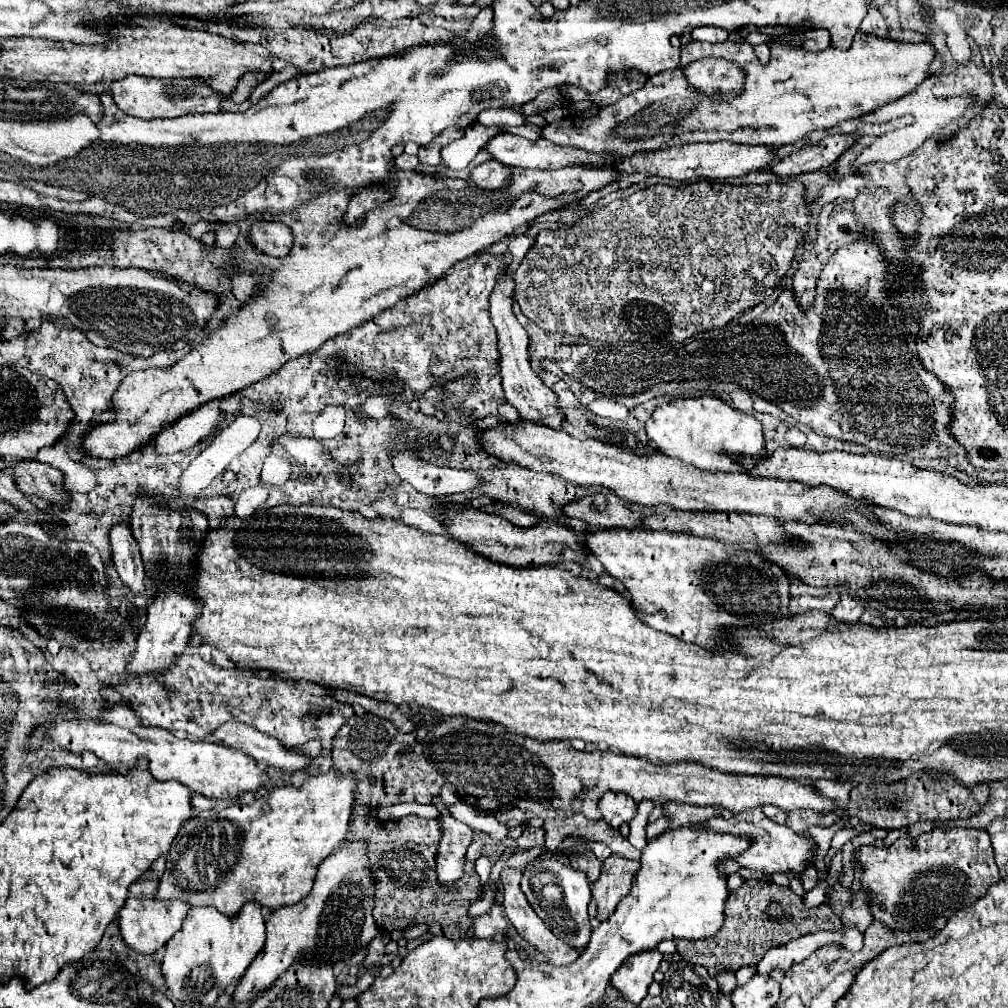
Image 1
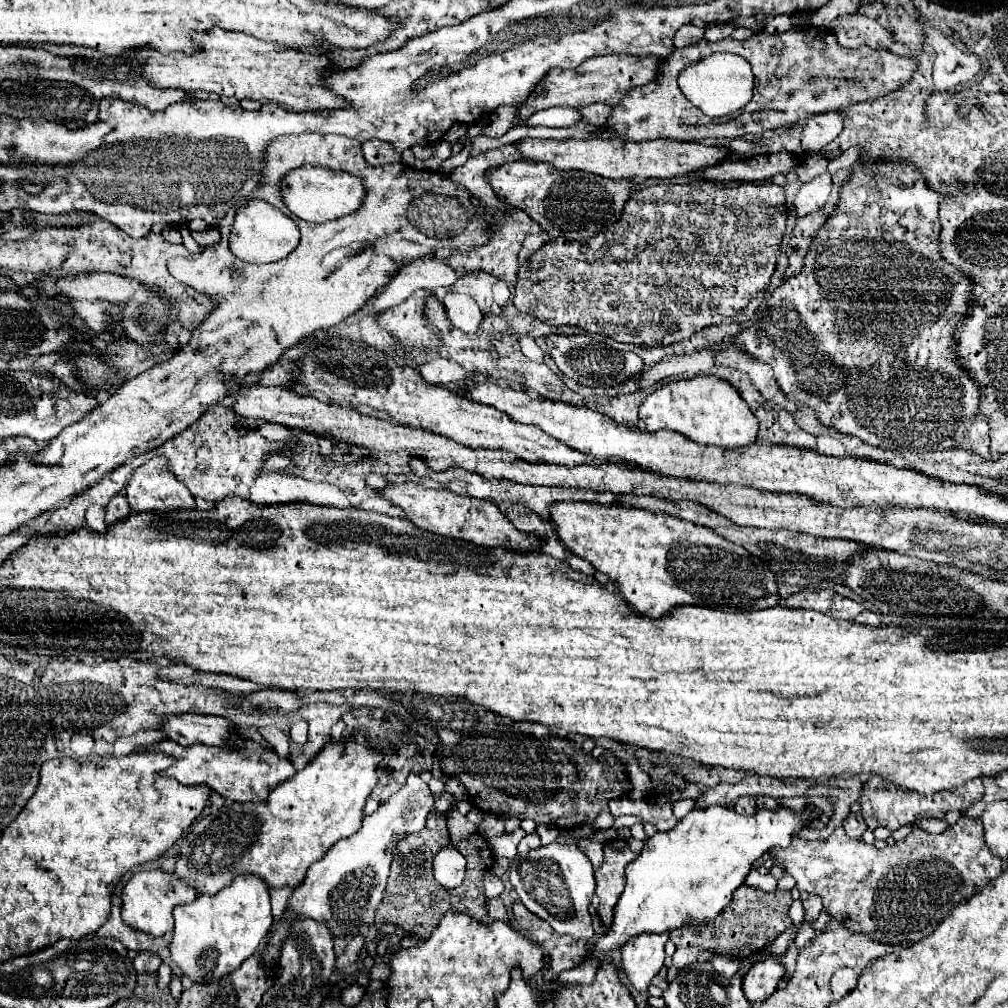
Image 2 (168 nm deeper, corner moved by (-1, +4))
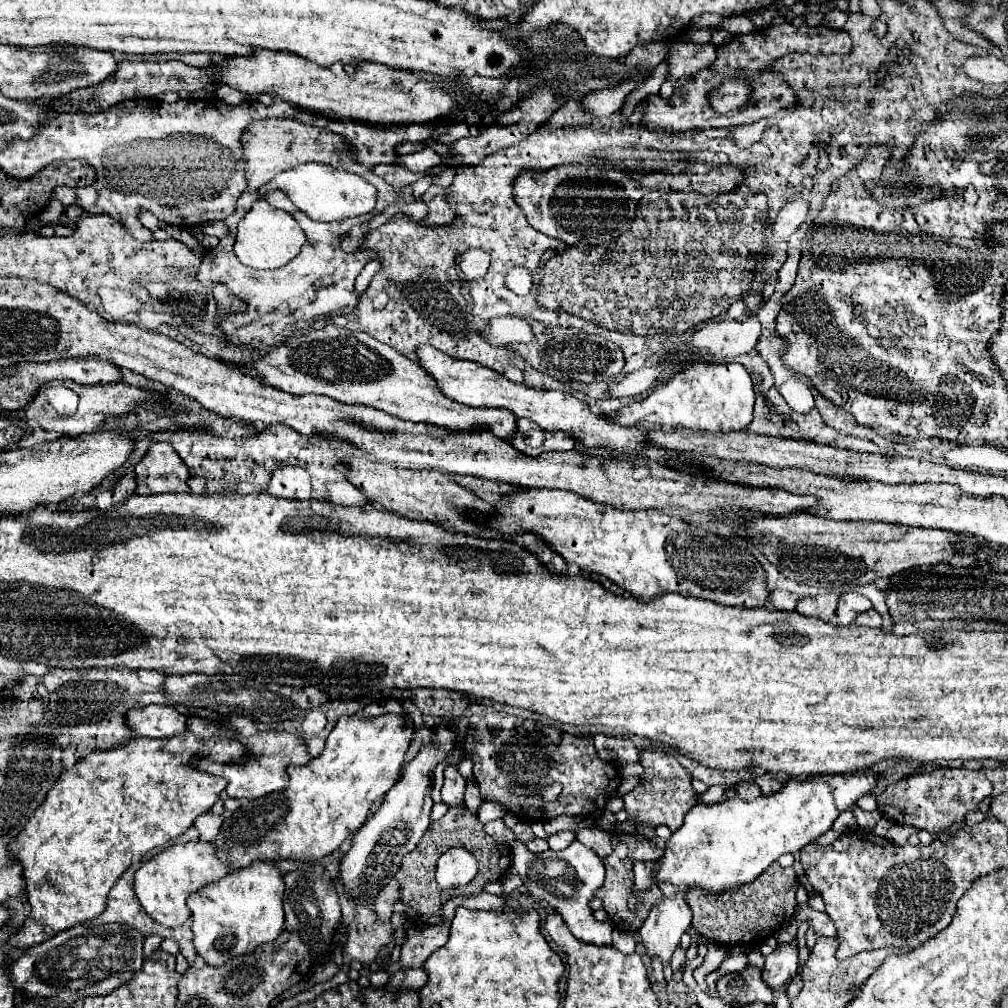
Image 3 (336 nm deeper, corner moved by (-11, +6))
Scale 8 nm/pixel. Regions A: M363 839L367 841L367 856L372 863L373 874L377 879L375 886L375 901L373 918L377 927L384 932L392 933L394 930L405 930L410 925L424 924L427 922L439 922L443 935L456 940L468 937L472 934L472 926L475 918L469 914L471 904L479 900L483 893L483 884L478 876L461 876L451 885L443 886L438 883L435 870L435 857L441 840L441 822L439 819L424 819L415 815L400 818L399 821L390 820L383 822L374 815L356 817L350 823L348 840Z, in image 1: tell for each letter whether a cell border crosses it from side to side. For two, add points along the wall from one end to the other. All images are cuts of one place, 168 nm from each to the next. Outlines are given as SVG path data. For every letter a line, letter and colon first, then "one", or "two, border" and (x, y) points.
A: one

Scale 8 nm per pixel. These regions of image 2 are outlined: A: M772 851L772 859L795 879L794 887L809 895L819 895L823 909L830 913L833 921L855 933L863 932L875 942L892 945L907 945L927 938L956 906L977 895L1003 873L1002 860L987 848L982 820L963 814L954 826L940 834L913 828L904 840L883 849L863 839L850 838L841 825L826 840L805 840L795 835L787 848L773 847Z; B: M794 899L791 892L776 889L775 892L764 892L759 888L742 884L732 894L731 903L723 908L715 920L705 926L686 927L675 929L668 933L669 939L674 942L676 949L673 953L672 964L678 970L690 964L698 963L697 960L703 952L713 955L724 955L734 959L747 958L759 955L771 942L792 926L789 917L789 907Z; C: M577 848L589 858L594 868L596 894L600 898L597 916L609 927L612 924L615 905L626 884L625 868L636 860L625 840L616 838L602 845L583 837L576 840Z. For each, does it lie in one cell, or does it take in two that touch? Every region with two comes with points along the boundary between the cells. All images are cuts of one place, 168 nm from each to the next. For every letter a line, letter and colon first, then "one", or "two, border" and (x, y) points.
A: one
B: one
C: two, border (603, 845), (602, 864), (594, 869)

